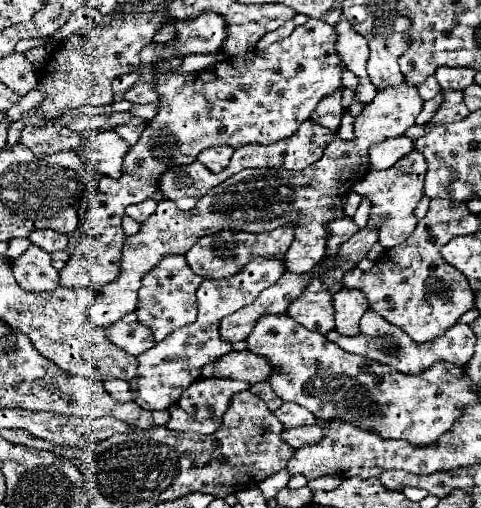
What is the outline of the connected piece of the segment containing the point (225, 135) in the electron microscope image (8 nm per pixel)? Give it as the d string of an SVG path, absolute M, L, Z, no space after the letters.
M310 19L306 25L296 27L288 39L272 43L262 51L252 49L242 57L224 57L202 71L182 75L180 65L184 57L172 57L170 61L162 61L162 65L154 65L160 77L152 83L160 95L158 113L146 121L138 143L126 153L122 177L100 179L84 217L82 241L72 249L70 259L60 271L60 285L98 291L118 277L126 239L120 225L124 209L152 197L158 177L168 167L190 165L202 149L214 145L238 149L250 143L270 145L294 135L298 125L316 109L318 101L342 87L340 73L344 65L336 55L334 43L334 27L322 19Z

